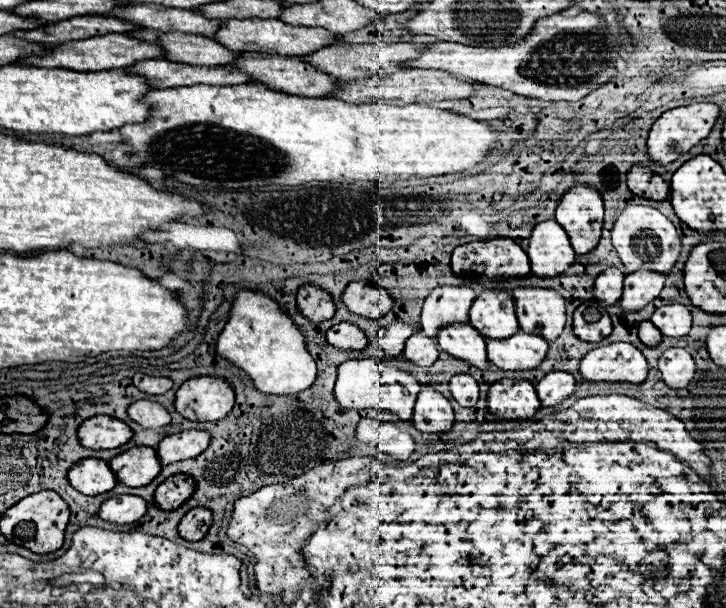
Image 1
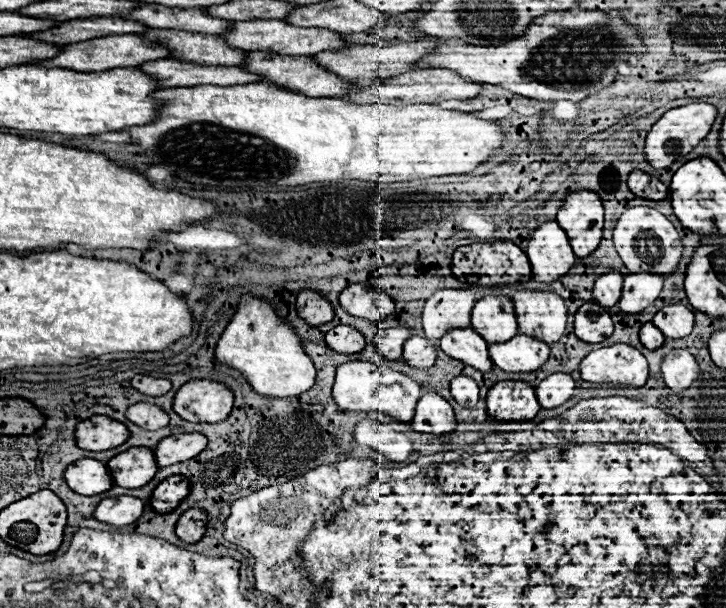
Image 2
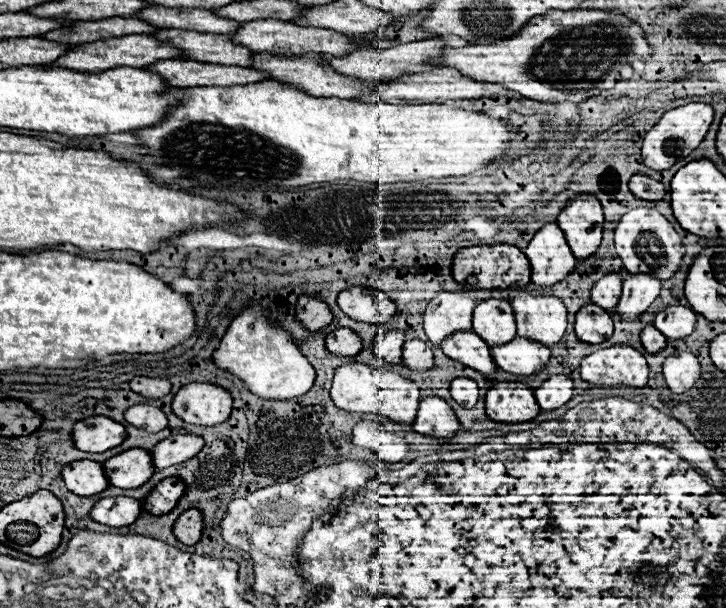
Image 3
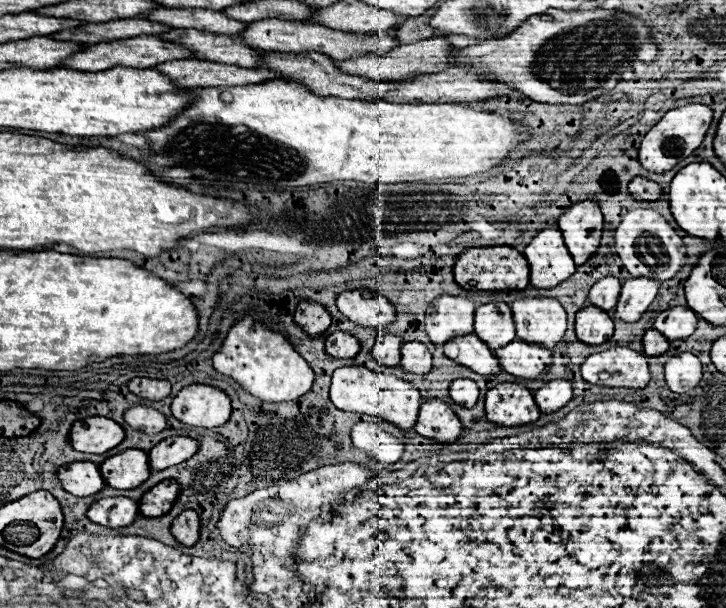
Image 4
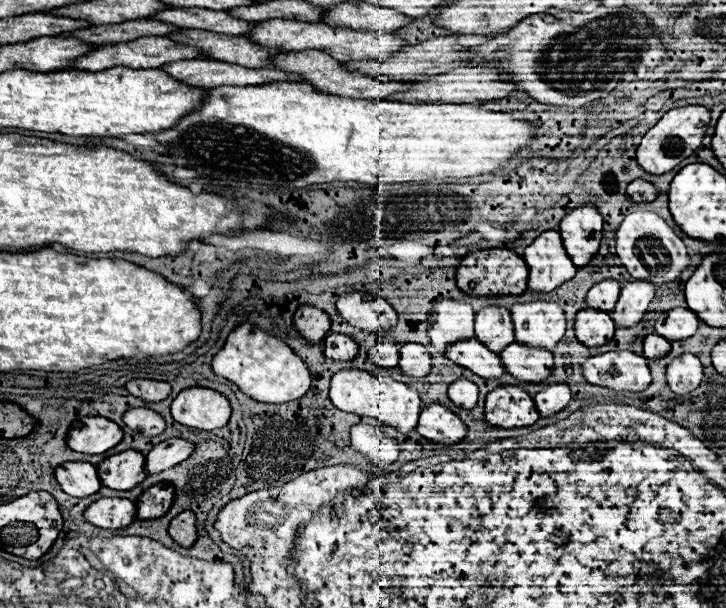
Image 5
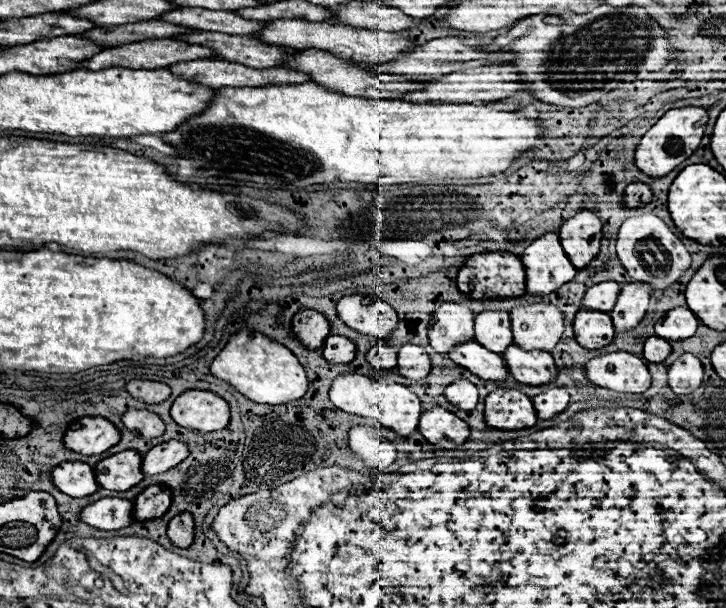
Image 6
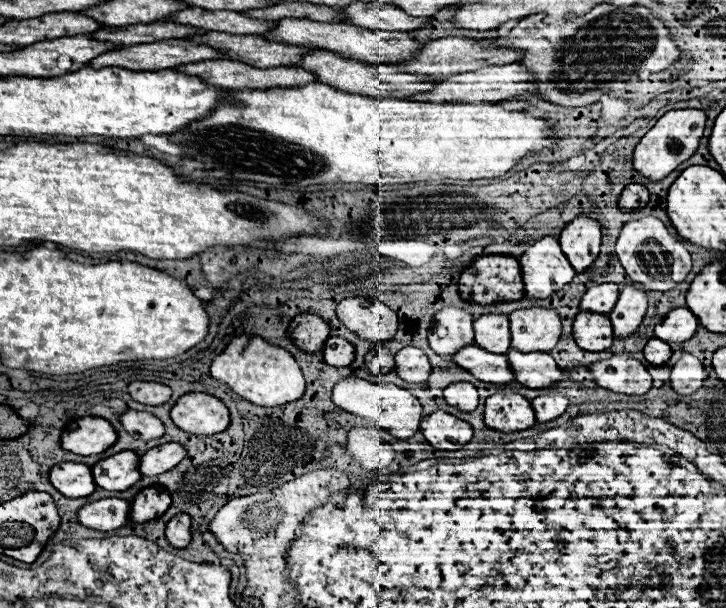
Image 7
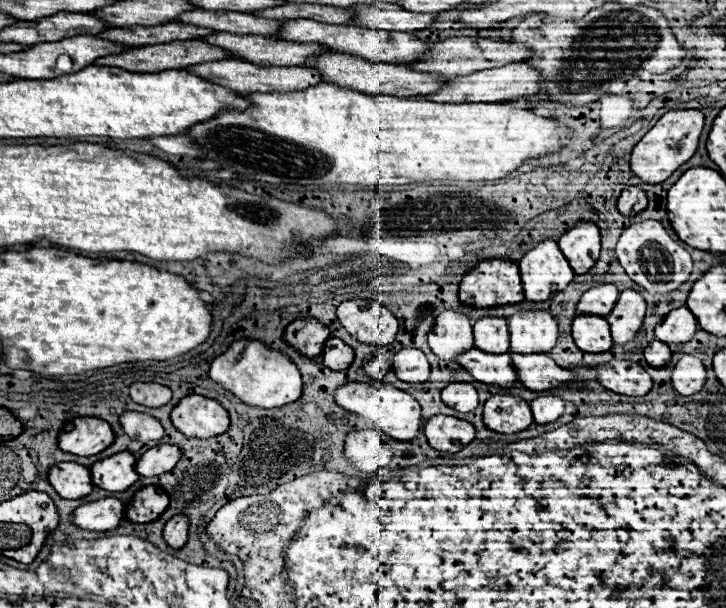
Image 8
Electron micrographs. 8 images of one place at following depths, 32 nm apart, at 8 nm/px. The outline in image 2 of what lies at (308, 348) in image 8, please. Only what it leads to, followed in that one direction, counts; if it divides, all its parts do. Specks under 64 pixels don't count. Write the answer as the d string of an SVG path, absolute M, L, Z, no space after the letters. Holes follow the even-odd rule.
M300 290L296 310L312 326L330 322L334 316L334 310L332 310L332 304L328 302L328 298L316 290Z

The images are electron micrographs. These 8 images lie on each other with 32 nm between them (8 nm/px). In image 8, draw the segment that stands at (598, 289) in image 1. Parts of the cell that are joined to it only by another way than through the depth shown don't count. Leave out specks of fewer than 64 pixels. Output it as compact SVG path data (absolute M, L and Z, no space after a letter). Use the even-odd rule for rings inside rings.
M600 284L584 292L578 304L578 312L596 312L598 316L606 316L612 312L612 304L618 300L618 288L614 284Z

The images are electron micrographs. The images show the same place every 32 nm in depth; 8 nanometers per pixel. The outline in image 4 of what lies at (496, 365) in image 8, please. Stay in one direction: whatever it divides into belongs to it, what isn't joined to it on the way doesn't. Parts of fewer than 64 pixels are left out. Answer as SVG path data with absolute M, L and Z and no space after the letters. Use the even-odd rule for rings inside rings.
M456 336L444 344L444 354L458 364L464 364L466 368L472 368L474 372L480 372L482 376L494 376L500 370L498 360L492 356L492 350L476 336Z

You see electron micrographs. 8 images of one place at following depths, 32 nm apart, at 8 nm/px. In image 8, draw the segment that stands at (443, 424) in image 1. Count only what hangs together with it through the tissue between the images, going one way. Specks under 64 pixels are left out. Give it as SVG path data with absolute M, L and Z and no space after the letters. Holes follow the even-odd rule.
M436 414L428 418L422 426L430 446L440 452L460 452L466 444L474 440L474 426L454 416Z

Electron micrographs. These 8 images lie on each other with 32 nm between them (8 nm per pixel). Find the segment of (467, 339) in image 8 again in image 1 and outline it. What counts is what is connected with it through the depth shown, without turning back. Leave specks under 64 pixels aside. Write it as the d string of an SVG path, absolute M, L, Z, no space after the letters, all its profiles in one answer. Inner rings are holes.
M438 286L424 300L422 308L422 332L436 336L440 324L456 324L468 320L468 308L476 292L470 286Z

